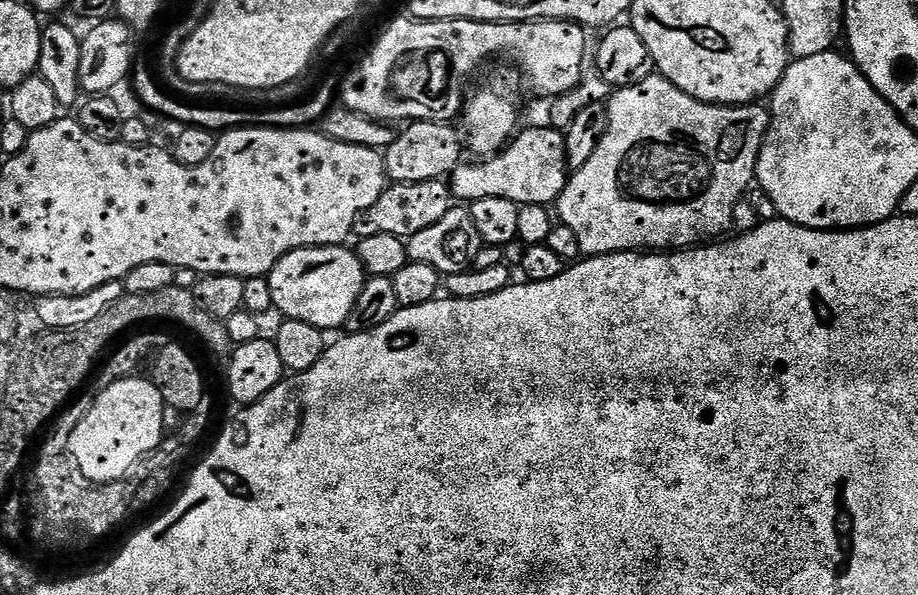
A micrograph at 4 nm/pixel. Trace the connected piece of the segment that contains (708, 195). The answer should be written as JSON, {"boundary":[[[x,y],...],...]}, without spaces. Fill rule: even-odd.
{"boundary":[[[659,74],[650,75],[634,86],[615,89],[606,101],[606,107],[608,109],[608,125],[606,134],[598,142],[598,150],[594,150],[594,155],[591,156],[590,162],[586,162],[586,166],[575,169],[569,175],[568,184],[554,205],[554,212],[559,223],[570,226],[570,230],[574,230],[581,253],[585,257],[589,257],[608,256],[611,252],[635,252],[637,250],[672,250],[675,248],[683,250],[723,237],[725,235],[723,232],[729,231],[733,227],[734,208],[740,200],[745,199],[746,193],[753,187],[756,180],[756,163],[760,161],[760,151],[764,145],[764,139],[768,136],[769,109],[760,102],[704,104],[701,100],[695,100],[690,94],[678,90],[678,86],[674,86],[674,82],[670,82]]]}

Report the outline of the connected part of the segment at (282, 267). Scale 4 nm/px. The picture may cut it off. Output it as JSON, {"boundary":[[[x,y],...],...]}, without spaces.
{"boundary":[[[335,244],[334,246],[322,246],[321,248],[303,248],[302,250],[294,250],[290,254],[286,254],[277,262],[274,266],[274,270],[268,273],[266,279],[270,286],[270,294],[272,295],[272,307],[277,313],[279,311],[281,312],[279,314],[281,317],[297,320],[298,322],[310,322],[310,326],[321,330],[329,330],[328,328],[343,329],[345,325],[347,325],[350,314],[354,310],[354,302],[358,302],[358,294],[362,294],[362,290],[364,289],[366,273],[360,261],[360,257],[356,255],[351,247],[348,248],[348,246]]]}

